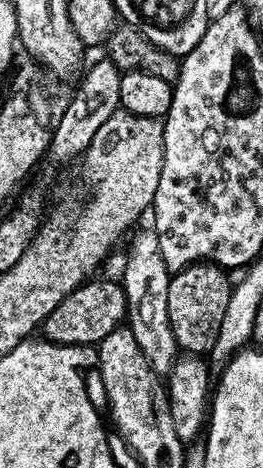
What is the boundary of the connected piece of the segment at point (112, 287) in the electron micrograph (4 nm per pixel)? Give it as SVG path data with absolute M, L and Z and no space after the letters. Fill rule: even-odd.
M89 280L84 285L70 292L50 316L42 324L43 337L50 342L58 342L62 346L92 346L98 344L110 332L121 329L128 317L128 301L124 295L124 287L119 281L96 282Z

